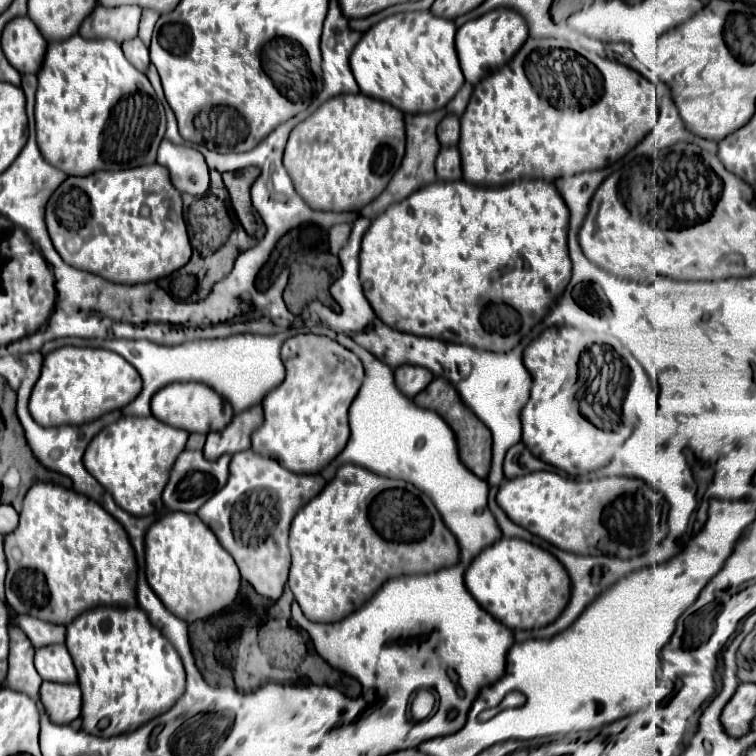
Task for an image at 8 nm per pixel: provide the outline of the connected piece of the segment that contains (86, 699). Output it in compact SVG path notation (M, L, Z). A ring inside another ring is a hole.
M95 608L89 614L81 614L67 626L67 650L75 662L79 672L79 688L83 692L83 708L81 720L83 730L87 734L99 738L111 738L117 734L135 732L149 720L165 714L185 692L185 668L175 652L175 648L163 638L163 634L149 624L147 614L141 608ZM101 718L109 718L109 726L105 730L97 728Z

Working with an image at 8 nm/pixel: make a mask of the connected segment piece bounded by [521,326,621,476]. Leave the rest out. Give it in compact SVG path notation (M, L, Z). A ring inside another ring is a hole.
M563 326L545 330L523 352L523 364L533 376L531 398L521 410L523 444L531 450L531 454L551 466L557 466L559 470L567 470L571 476L589 474L607 466L621 444L621 440L605 440L607 432L591 426L591 422L579 414L573 388L579 370L579 346L583 346L583 342L579 342L575 328Z

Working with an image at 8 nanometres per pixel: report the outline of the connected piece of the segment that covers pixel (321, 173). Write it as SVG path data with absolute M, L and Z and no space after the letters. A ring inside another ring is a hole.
M365 94L335 96L317 108L307 120L299 122L285 148L283 164L293 180L297 194L313 208L323 212L359 212L371 200L375 200L391 176L397 172L401 158L405 154L405 126L401 110L395 110L391 104L369 98Z

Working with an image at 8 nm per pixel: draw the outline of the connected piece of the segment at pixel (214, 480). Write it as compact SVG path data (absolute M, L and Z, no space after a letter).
M185 450L179 454L173 470L171 470L171 478L165 486L165 492L163 492L163 502L169 510L181 510L181 512L197 512L213 494L217 494L225 484L227 484L227 478L229 478L229 462L231 462L231 456L221 456L219 460L215 462L209 462L203 452L199 450Z

